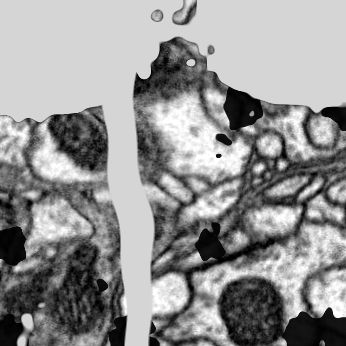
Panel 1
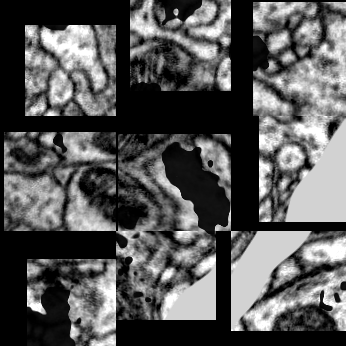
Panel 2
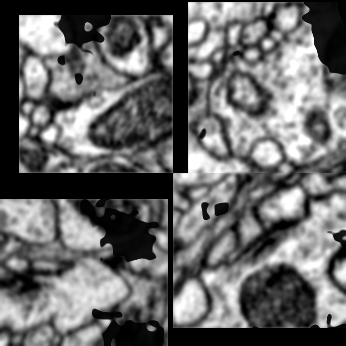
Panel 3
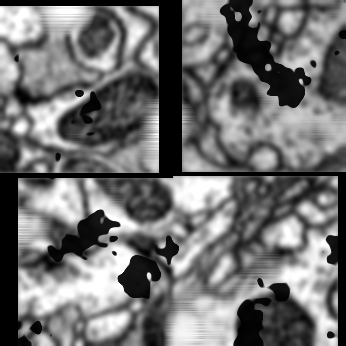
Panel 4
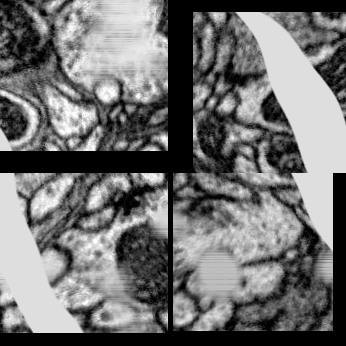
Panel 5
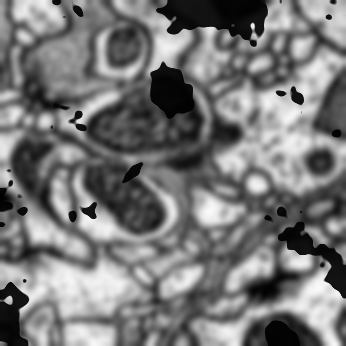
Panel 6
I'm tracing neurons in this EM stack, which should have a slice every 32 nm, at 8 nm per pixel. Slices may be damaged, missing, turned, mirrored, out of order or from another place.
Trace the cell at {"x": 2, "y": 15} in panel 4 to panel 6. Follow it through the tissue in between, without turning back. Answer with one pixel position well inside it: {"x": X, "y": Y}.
{"x": 34, "y": 6}

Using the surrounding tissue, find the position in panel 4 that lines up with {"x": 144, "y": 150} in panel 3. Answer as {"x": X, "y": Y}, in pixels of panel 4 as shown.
{"x": 116, "y": 146}

